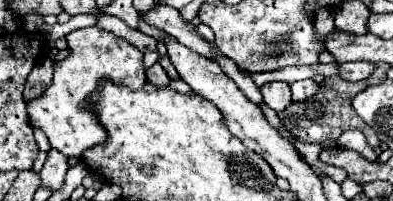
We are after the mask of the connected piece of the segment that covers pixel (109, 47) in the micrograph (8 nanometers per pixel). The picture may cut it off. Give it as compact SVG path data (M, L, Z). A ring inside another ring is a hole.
M85 27L69 33L67 45L71 55L59 63L55 63L53 83L51 87L27 105L31 125L39 127L53 149L61 151L67 157L81 157L93 145L107 141L107 129L99 123L99 117L89 107L89 99L101 87L101 79L113 81L117 87L127 87L137 91L145 85L146 68L143 65L143 53L135 49L131 43L99 29Z

